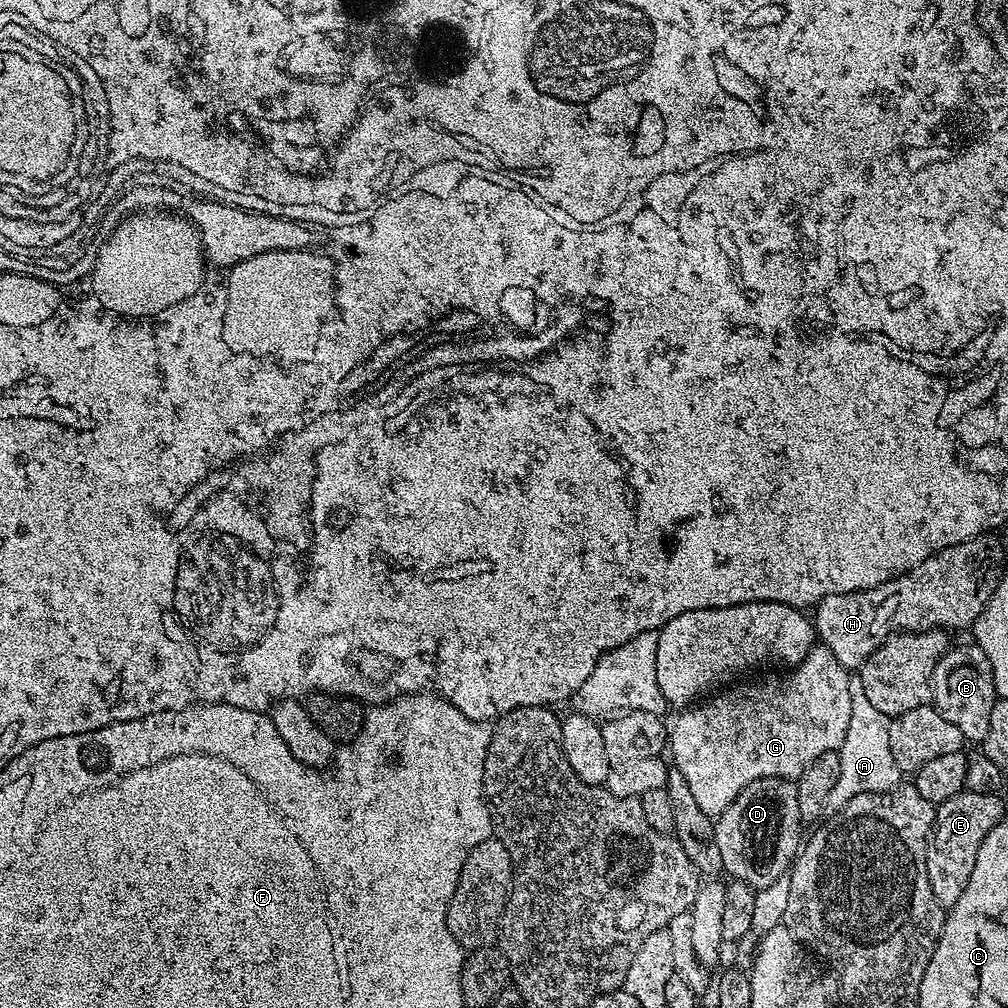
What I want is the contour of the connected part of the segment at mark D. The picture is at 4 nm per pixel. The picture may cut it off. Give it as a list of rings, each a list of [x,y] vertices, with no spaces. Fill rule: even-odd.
[[[762,778],[755,780],[753,784],[746,785],[726,806],[721,816],[715,817],[716,841],[718,842],[718,854],[722,854],[722,869],[733,880],[741,880],[749,884],[751,888],[765,888],[770,882],[778,882],[792,867],[802,847],[802,835],[800,836],[800,811],[798,810],[798,790],[792,780],[782,778]]]

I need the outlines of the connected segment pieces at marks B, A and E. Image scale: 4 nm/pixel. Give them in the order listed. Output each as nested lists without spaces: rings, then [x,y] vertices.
[[[953,647],[936,664],[932,671],[930,689],[934,699],[934,707],[946,722],[958,726],[962,730],[965,741],[982,742],[986,738],[986,730],[990,730],[990,710],[994,710],[998,699],[992,672],[983,663],[975,664],[970,657],[964,656],[960,648]]]
[[[853,678],[850,682],[850,726],[846,729],[846,738],[838,749],[842,762],[842,774],[838,774],[838,782],[834,782],[834,790],[830,790],[830,798],[826,798],[826,809],[835,814],[850,802],[850,798],[858,798],[858,794],[867,792],[889,792],[901,783],[902,773],[898,762],[894,762],[894,753],[890,750],[890,717],[882,714],[866,698],[866,690],[862,690],[862,682]]]
[[[967,790],[959,792],[936,810],[936,822],[932,825],[932,834],[928,838],[926,850],[926,874],[930,878],[930,890],[934,890],[934,898],[945,910],[952,908],[958,898],[962,898],[962,890],[966,890],[966,882],[970,882],[970,874],[974,874],[974,862],[978,858],[978,850],[990,830],[999,820],[1005,819],[1004,804],[999,795],[974,794]]]

